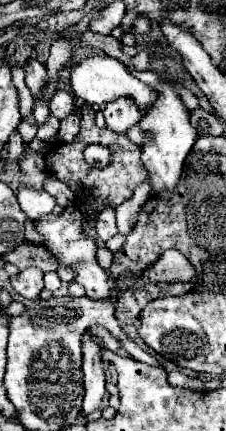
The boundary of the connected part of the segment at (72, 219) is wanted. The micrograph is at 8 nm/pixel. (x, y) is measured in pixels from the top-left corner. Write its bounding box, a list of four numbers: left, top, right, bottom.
[32,206,108,298]

